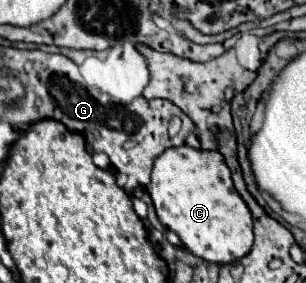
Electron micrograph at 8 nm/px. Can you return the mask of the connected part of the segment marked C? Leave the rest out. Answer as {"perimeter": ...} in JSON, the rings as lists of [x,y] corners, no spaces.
{"perimeter":[[[188,145],[168,147],[154,161],[148,193],[162,225],[174,231],[196,257],[230,265],[250,251],[254,239],[252,215],[234,189],[230,169],[220,151],[202,151]]]}

